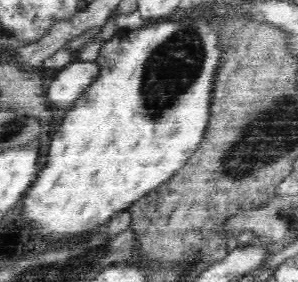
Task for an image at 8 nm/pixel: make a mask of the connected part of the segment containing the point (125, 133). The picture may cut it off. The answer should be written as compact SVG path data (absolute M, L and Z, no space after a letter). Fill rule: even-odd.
M205 17L183 18L183 20L177 21L163 18L162 20L154 21L152 24L147 21L147 24L141 28L119 31L102 45L98 52L101 66L99 76L78 97L73 106L63 113L58 124L49 129L49 134L53 134L53 138L51 138L49 154L47 154L47 164L39 172L39 178L35 178L31 182L29 194L23 196L25 197L23 216L41 234L45 234L51 240L77 238L79 234L83 236L83 234L95 230L99 224L109 222L109 218L115 212L123 212L125 208L130 208L135 200L139 201L141 196L145 196L149 190L153 190L159 184L163 184L165 180L169 180L181 166L185 166L185 162L189 160L189 154L193 154L193 150L197 150L197 142L201 142L201 134L205 134L206 122L209 119L210 90L212 89L215 70L219 66L219 58L221 58L217 44L218 34L219 31L213 29L213 26L209 25L209 21L205 21Z

